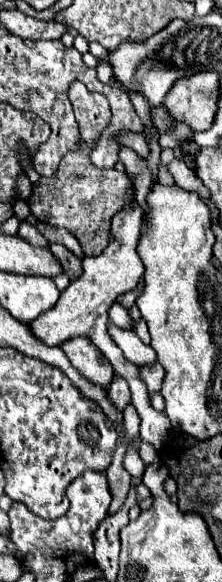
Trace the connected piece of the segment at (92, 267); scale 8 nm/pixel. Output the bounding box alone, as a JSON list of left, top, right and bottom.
[30,199,172,453]

